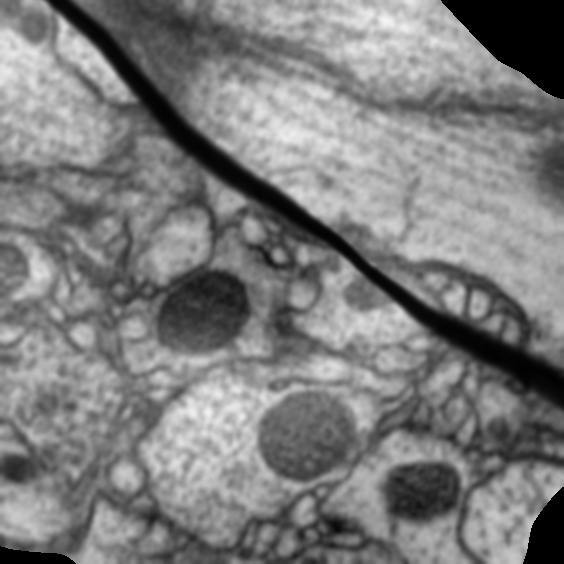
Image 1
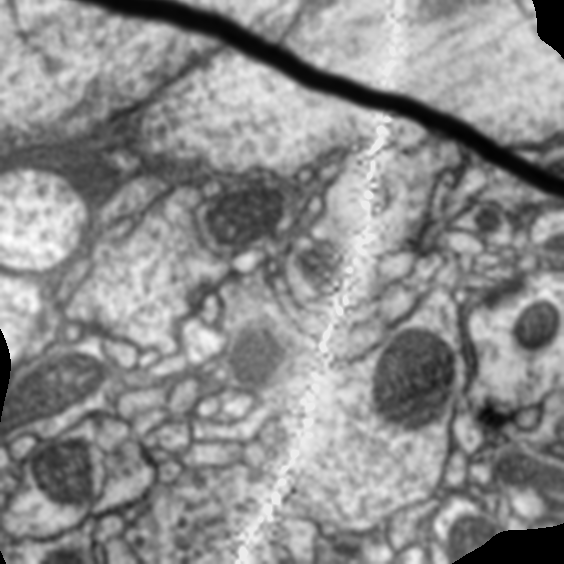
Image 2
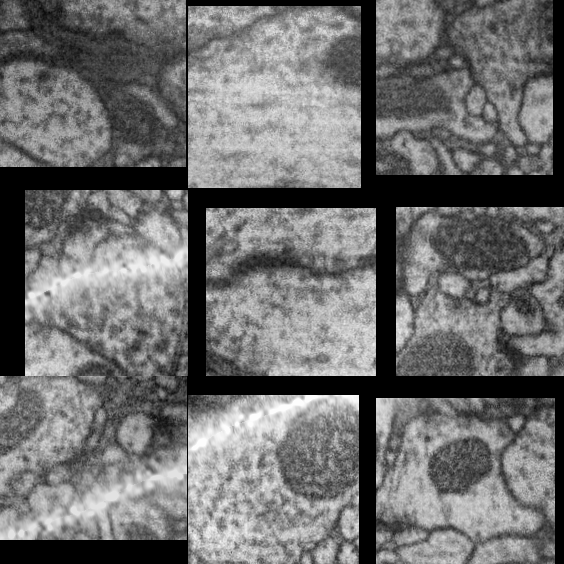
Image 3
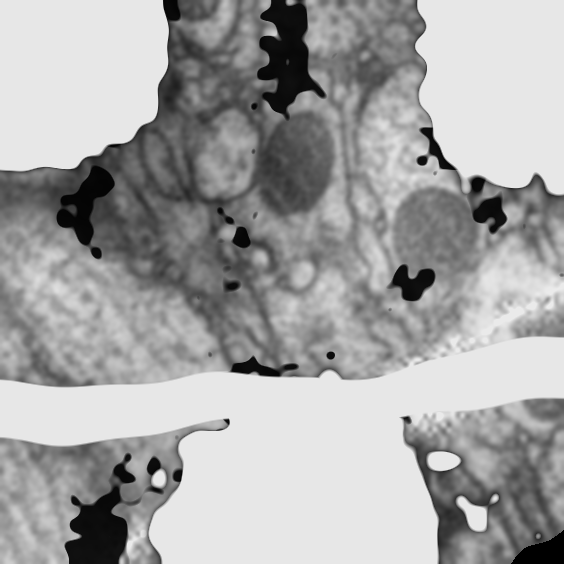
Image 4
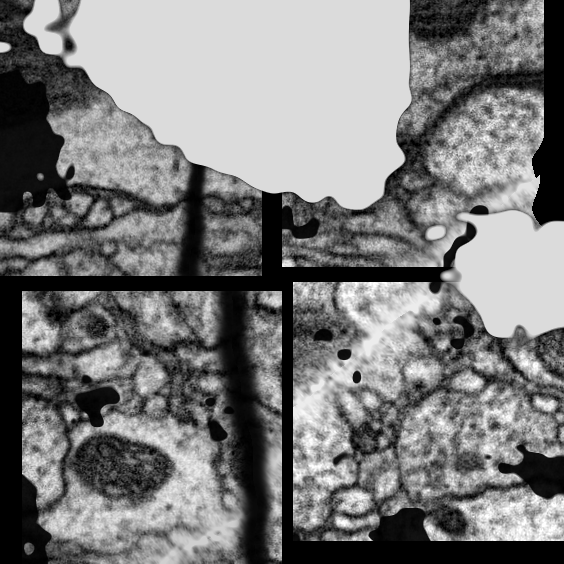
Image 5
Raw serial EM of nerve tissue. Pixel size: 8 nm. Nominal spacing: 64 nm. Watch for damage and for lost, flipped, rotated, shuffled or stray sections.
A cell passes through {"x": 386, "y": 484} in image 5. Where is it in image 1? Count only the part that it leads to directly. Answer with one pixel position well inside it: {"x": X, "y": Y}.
{"x": 119, "y": 443}

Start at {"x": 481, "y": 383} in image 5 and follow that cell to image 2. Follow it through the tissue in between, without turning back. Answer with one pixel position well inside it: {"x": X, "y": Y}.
{"x": 203, "y": 455}

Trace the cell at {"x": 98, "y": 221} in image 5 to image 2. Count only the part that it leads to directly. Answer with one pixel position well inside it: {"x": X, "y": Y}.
{"x": 409, "y": 128}

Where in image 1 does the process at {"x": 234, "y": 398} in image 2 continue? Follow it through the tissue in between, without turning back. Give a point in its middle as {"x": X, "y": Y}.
{"x": 132, "y": 327}

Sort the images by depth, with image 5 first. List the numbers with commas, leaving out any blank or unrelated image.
5, 4, 1, 3, 2

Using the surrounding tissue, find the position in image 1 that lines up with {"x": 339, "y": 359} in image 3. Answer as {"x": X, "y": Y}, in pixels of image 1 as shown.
{"x": 341, "y": 185}

